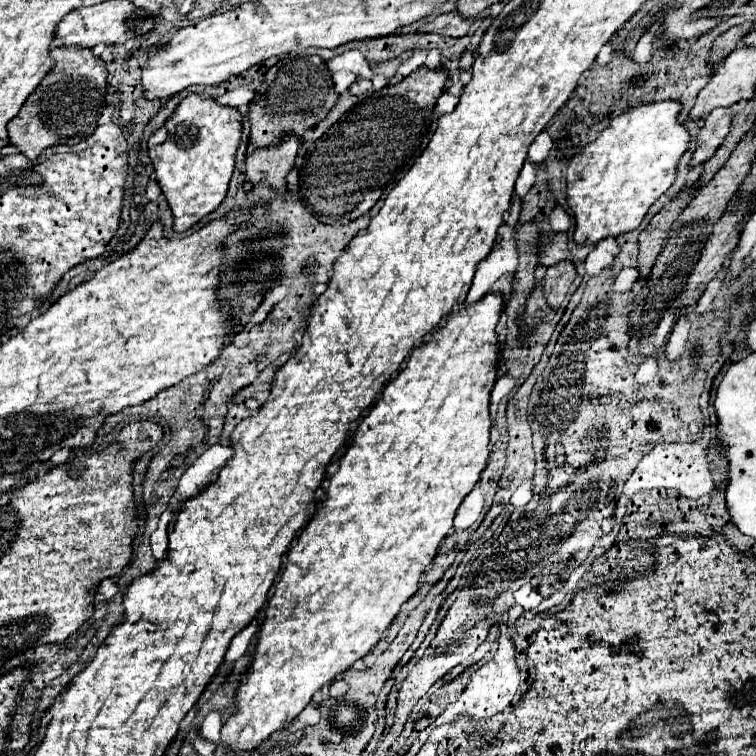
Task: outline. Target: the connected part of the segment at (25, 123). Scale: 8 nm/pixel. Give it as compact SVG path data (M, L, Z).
M53 48L53 68L45 74L45 80L33 90L19 114L7 124L9 144L19 148L23 156L35 160L39 152L55 144L79 144L91 136L97 128L97 118L105 106L107 70L101 58L93 56L89 48Z

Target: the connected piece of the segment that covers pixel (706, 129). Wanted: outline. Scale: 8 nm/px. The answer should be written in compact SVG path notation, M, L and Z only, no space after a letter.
M717 108L705 118L703 128L699 130L699 136L697 136L699 144L697 144L697 148L693 150L693 156L691 156L693 166L709 160L715 154L715 150L721 146L721 142L725 140L727 132L729 132L731 114L733 114L731 108Z

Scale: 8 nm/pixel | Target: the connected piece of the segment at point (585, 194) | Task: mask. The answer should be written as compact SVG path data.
M675 100L651 102L637 106L609 122L609 126L599 134L597 140L587 144L581 154L577 154L567 170L567 204L575 216L573 240L577 246L599 244L605 238L617 238L619 234L635 230L649 206L673 184L675 168L681 154L689 148L689 134L677 122L681 106Z

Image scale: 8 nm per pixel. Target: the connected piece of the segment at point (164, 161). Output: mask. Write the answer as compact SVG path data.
M191 94L179 102L165 124L149 138L149 158L173 212L173 232L185 232L213 212L227 194L241 140L241 114L211 98Z

